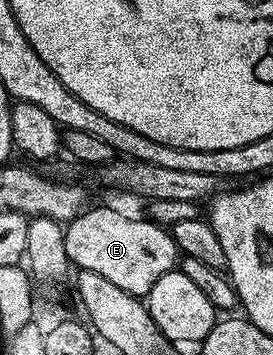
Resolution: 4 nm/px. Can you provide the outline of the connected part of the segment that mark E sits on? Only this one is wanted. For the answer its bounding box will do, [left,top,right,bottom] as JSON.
[64,207,178,296]

